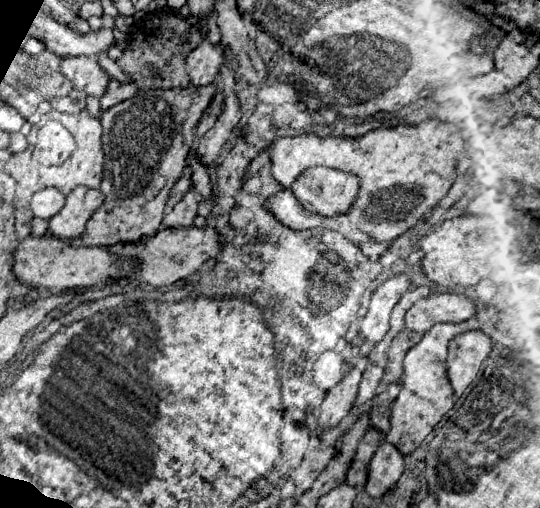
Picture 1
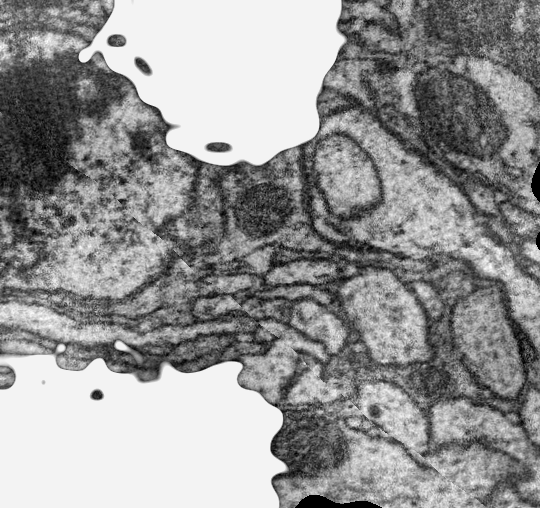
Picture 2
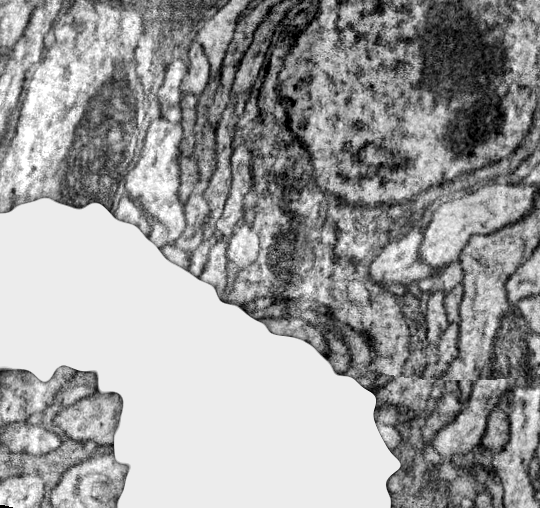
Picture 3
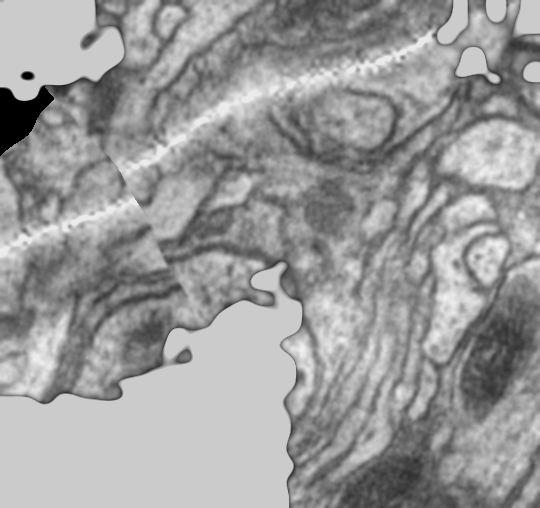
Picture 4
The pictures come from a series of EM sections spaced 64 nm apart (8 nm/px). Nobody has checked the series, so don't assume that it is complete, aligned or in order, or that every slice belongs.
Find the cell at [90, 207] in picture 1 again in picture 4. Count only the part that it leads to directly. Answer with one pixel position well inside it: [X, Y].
[98, 183]

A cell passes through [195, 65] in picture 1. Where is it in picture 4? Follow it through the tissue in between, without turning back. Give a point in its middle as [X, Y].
[168, 19]

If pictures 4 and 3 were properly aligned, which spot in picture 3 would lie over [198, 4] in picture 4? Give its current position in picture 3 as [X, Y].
[467, 450]

